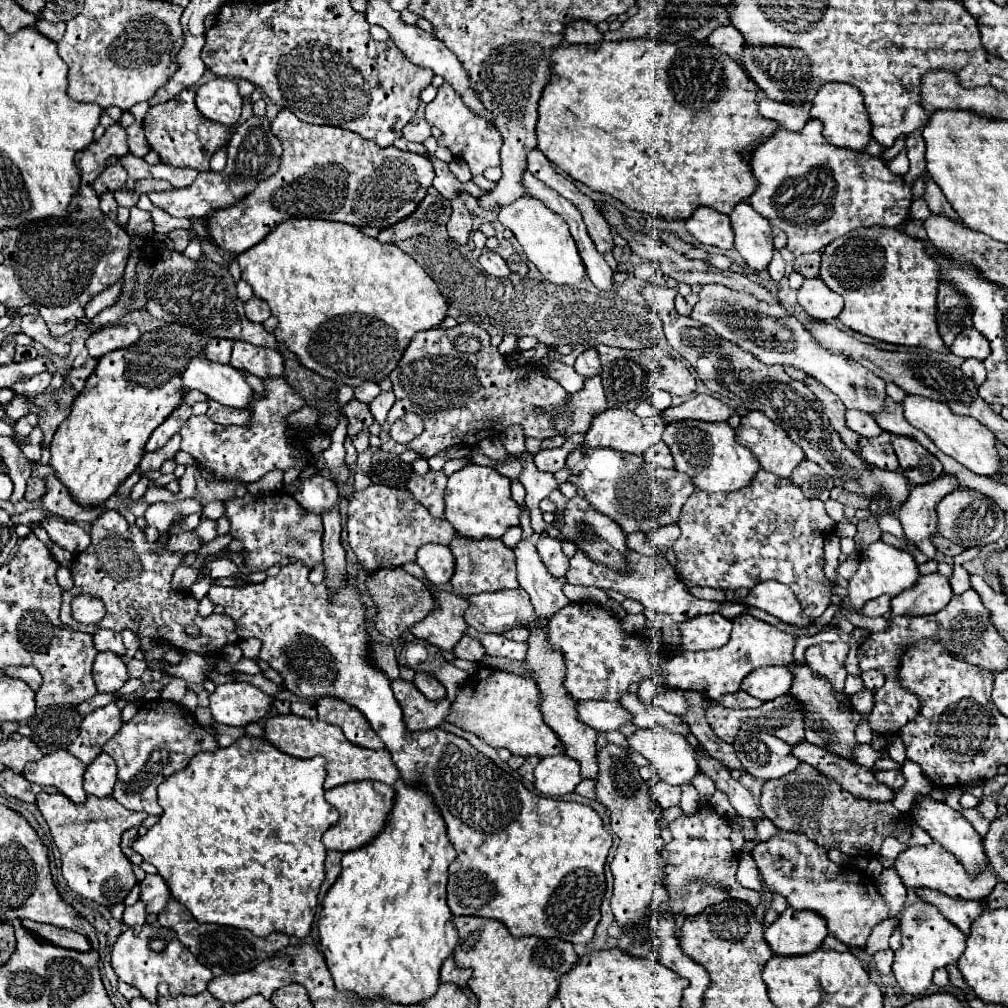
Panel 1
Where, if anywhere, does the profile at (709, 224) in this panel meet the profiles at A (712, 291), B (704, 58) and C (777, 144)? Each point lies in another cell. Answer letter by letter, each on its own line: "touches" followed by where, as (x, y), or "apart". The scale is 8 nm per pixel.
A: apart
B: touches (706, 206)
C: apart

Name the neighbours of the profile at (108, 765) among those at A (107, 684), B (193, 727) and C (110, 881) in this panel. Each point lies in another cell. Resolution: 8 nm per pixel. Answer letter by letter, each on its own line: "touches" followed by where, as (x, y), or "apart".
A: apart
B: touches (117, 769)
C: touches (98, 796)

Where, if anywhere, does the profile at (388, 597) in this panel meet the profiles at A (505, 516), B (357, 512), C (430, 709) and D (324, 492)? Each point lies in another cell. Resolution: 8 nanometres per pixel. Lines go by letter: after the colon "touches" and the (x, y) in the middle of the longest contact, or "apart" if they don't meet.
A: apart
B: touches (386, 567)
C: apart
D: apart

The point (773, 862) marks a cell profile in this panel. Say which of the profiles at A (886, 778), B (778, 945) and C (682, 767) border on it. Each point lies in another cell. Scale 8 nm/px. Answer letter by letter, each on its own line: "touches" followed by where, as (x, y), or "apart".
A: apart
B: touches (814, 912)
C: apart

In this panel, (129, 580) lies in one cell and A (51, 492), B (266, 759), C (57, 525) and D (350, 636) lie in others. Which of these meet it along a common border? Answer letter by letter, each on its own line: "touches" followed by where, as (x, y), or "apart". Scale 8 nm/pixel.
A: touches (98, 517)
B: apart
C: touches (87, 546)
D: touches (234, 624)

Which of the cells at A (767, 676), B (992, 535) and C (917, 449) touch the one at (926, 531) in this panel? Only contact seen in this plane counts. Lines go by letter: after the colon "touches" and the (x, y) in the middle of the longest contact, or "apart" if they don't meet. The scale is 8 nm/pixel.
A: apart
B: touches (937, 505)
C: touches (927, 482)

